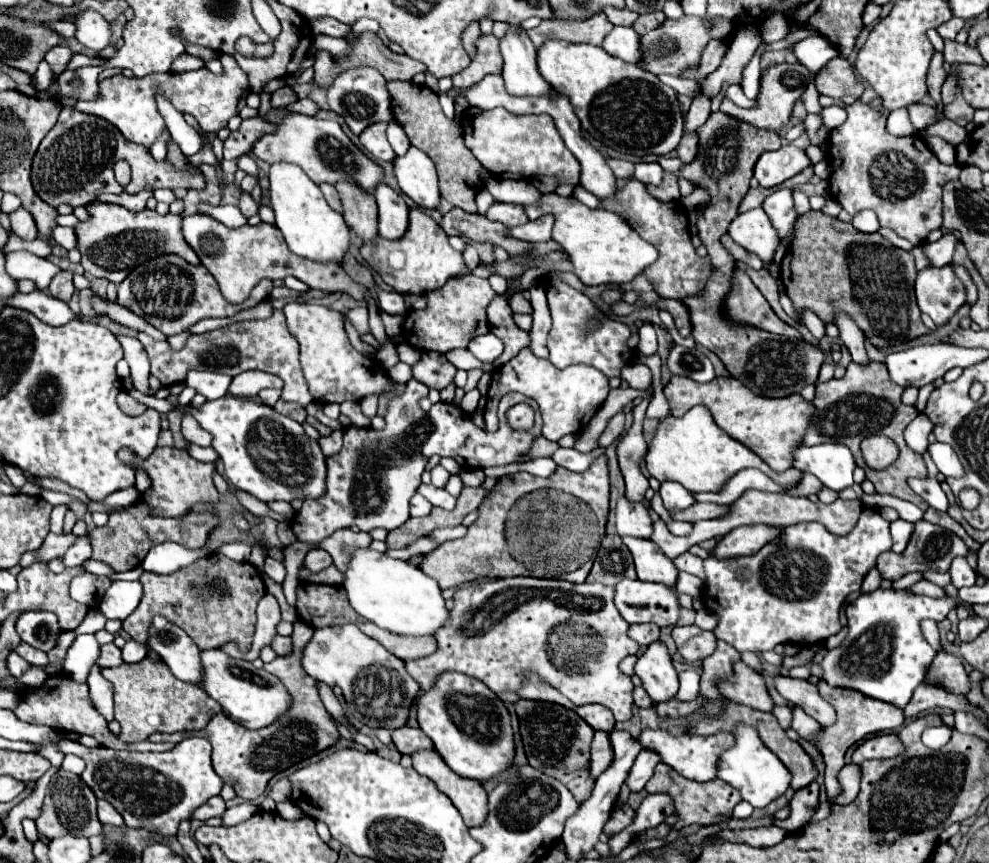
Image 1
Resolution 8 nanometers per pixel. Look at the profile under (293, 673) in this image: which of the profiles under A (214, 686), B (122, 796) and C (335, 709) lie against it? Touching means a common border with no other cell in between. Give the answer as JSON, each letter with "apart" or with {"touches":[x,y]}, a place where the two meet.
{"A":{"touches":[276,717]},"B":{"touches":[210,753]},"C":{"touches":[323,703]}}

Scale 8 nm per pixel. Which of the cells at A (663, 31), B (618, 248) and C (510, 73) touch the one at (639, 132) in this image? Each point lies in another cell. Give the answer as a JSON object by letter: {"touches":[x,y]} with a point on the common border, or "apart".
{"A":{"touches":[650,71]},"B":"apart","C":{"touches":[541,75]}}

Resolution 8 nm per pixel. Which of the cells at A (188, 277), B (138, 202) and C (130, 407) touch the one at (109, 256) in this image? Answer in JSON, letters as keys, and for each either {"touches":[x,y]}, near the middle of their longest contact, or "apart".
{"A":{"touches":[155,257]},"B":{"touches":[121,205]},"C":"apart"}

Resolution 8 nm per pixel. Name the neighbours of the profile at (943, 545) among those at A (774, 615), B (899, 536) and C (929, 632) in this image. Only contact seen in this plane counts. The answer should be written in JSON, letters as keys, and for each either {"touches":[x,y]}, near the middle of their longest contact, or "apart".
{"A":{"touches":[879,554]},"B":{"touches":[907,542]},"C":"apart"}

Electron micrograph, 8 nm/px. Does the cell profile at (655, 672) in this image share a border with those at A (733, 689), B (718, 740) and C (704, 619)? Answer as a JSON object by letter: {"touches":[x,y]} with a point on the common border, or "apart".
{"A":"apart","B":"apart","C":"apart"}

